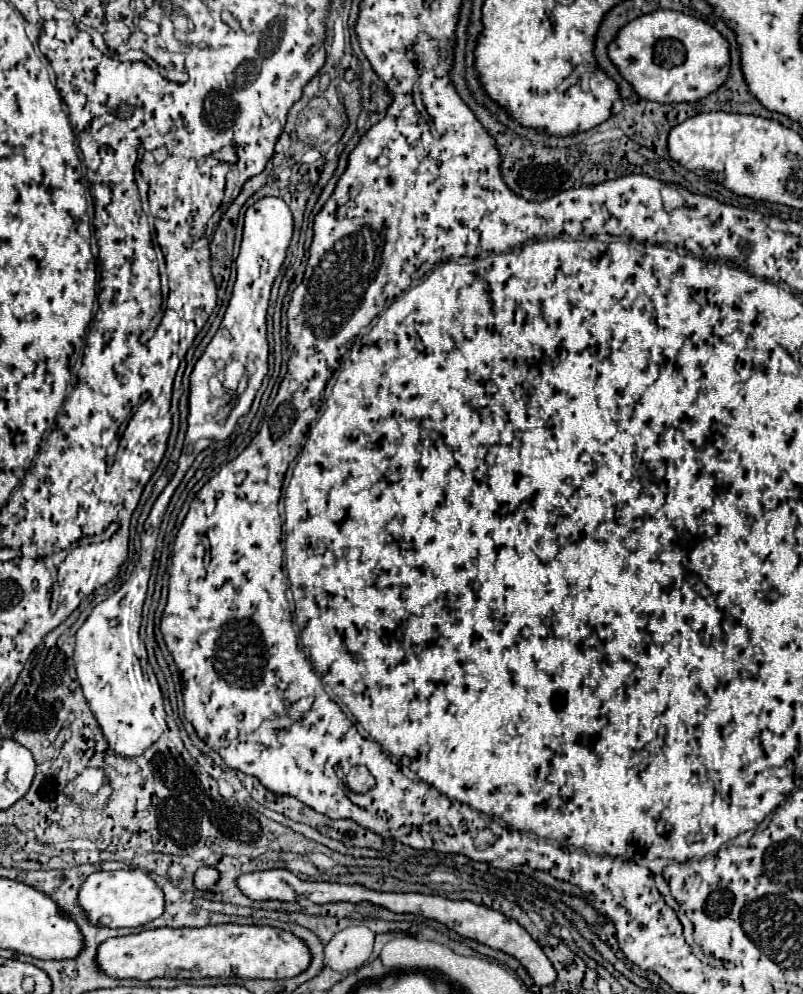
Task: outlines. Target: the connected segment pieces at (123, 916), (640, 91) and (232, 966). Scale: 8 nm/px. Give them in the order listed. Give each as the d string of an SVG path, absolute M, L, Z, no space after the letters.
M116 870L116 872L94 872L90 874L78 896L80 908L84 908L92 926L108 928L138 928L146 926L164 912L164 894L154 880L140 870Z
M656 10L656 12L644 14L636 20L630 20L624 28L620 28L620 32L612 40L612 44L608 44L608 58L612 60L612 64L616 64L618 72L624 76L624 80L628 80L632 84L634 92L640 98L660 102L660 104L696 102L696 100L708 96L726 80L728 70L722 70L722 68L728 66L728 62L730 62L728 42L710 24L706 24L694 16L674 12L674 10Z
M210 924L204 928L158 928L108 938L96 950L98 968L112 978L292 978L310 964L308 946L294 934L270 926Z

